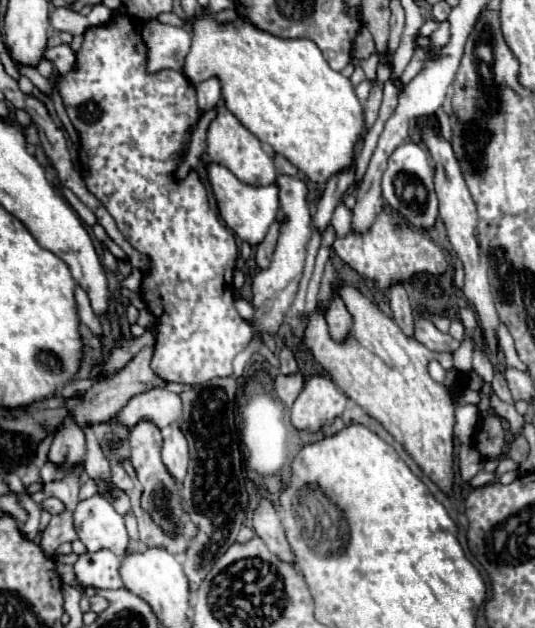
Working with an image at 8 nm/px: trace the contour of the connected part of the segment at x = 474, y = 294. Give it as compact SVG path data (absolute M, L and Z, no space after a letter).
M425 123L421 127L421 141L427 145L429 155L435 161L433 181L435 181L435 193L437 193L437 199L439 199L439 219L443 221L443 225L447 229L453 253L463 261L463 269L465 269L463 293L465 293L467 301L473 305L473 309L477 313L477 319L479 319L479 325L483 329L487 345L491 349L495 349L497 347L495 329L499 325L499 317L497 317L497 311L495 311L495 305L493 305L493 297L491 297L491 291L489 291L487 263L485 263L485 259L481 255L479 241L477 241L477 211L475 211L475 203L473 203L473 199L469 195L469 189L467 189L465 181L463 181L463 175L461 175L459 163L457 163L457 159L453 155L451 143L441 135L439 127L435 127L431 123Z

